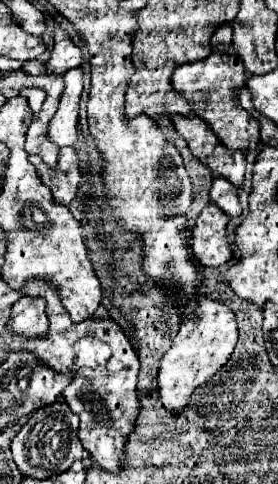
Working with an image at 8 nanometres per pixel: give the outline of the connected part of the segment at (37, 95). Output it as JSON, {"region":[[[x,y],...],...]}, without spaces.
{"region":[[[24,88],[20,91],[20,95],[28,100],[33,115],[36,116],[46,98],[46,93],[38,88]]]}

